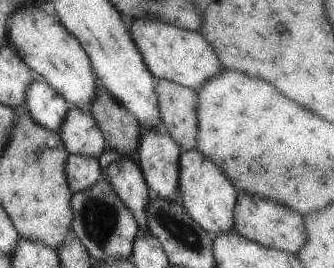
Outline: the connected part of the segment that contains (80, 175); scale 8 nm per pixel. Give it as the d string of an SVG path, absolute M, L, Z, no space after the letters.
M70 155L66 164L68 185L74 193L82 193L104 178L103 169L96 158Z

